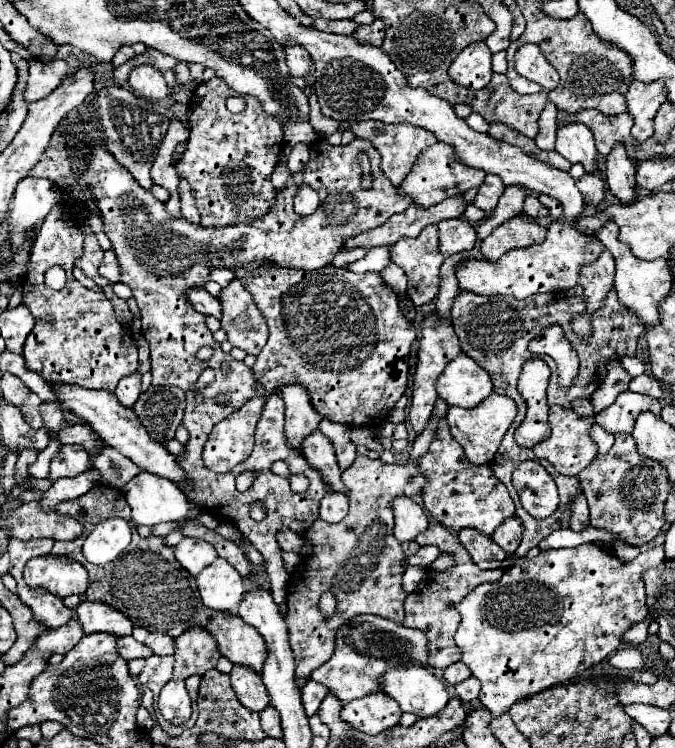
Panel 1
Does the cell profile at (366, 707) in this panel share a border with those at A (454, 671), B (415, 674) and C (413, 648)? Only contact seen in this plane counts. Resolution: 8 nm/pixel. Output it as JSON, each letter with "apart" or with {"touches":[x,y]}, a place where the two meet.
{"A":"apart","B":{"touches":[394,699]},"C":{"touches":[362,696]}}

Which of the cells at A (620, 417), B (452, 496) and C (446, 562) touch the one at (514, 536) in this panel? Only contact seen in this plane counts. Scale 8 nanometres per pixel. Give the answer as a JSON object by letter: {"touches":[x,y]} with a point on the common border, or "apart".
{"A":"apart","B":{"touches":[501,523]},"C":"apart"}

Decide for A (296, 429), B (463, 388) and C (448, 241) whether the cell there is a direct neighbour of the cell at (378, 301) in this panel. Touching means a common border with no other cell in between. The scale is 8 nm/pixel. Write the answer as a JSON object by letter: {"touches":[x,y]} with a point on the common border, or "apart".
{"A":{"touches":[309,395]},"B":"apart","C":"apart"}

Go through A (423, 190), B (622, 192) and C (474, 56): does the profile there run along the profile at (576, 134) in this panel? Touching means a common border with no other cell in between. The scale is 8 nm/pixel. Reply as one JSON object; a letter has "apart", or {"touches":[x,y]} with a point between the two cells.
{"A":"apart","B":{"touches":[602,166]},"C":"apart"}

